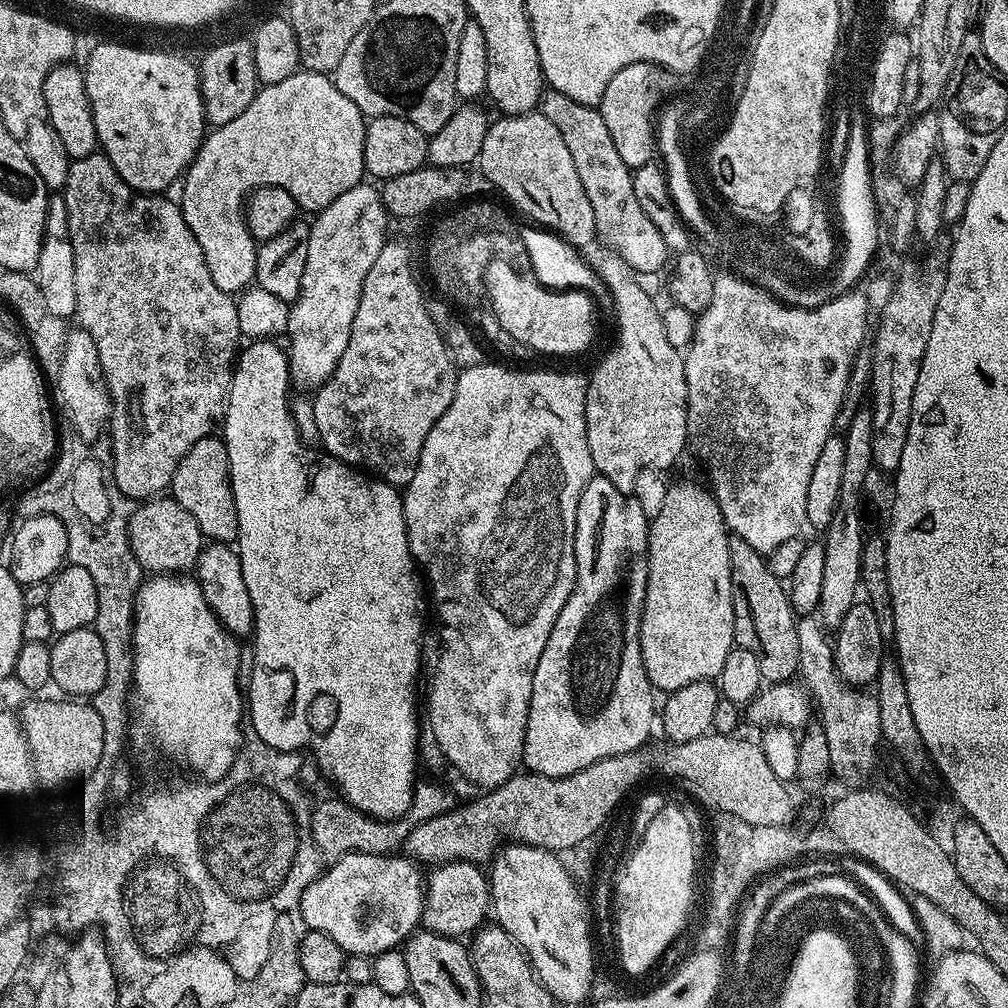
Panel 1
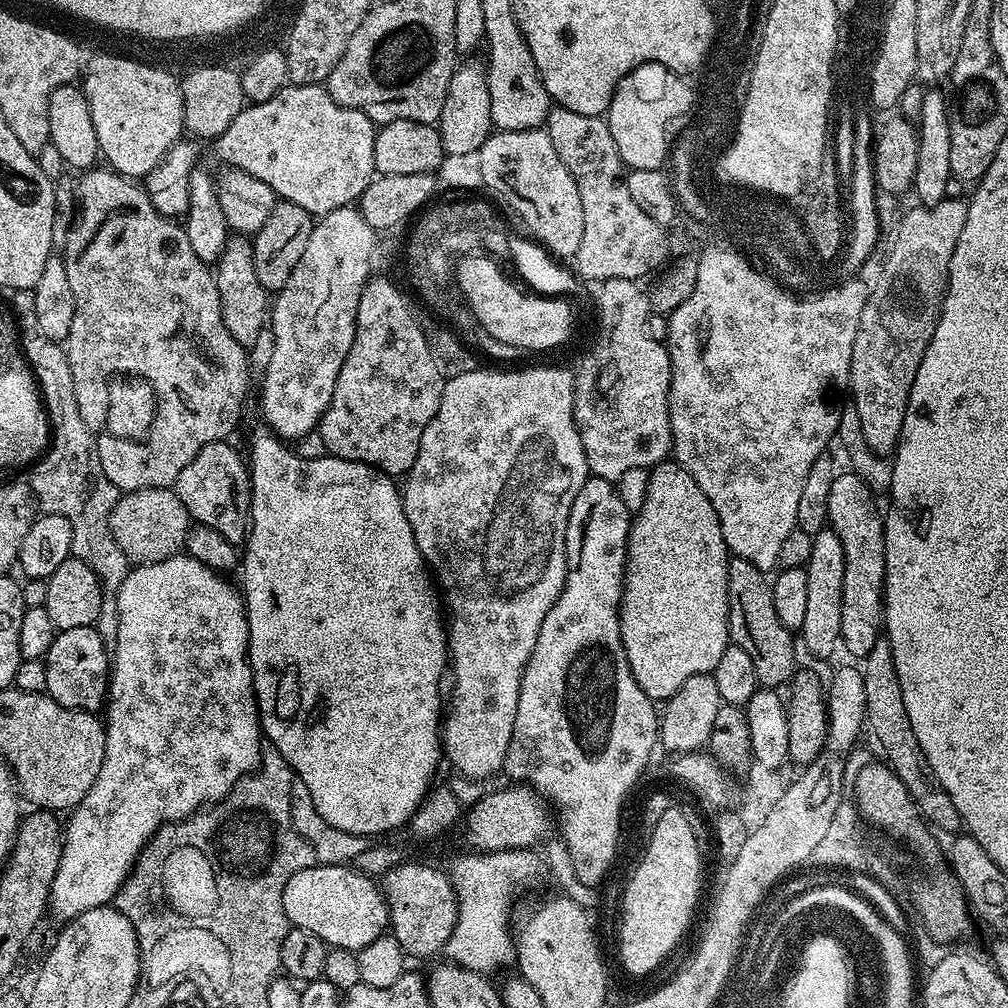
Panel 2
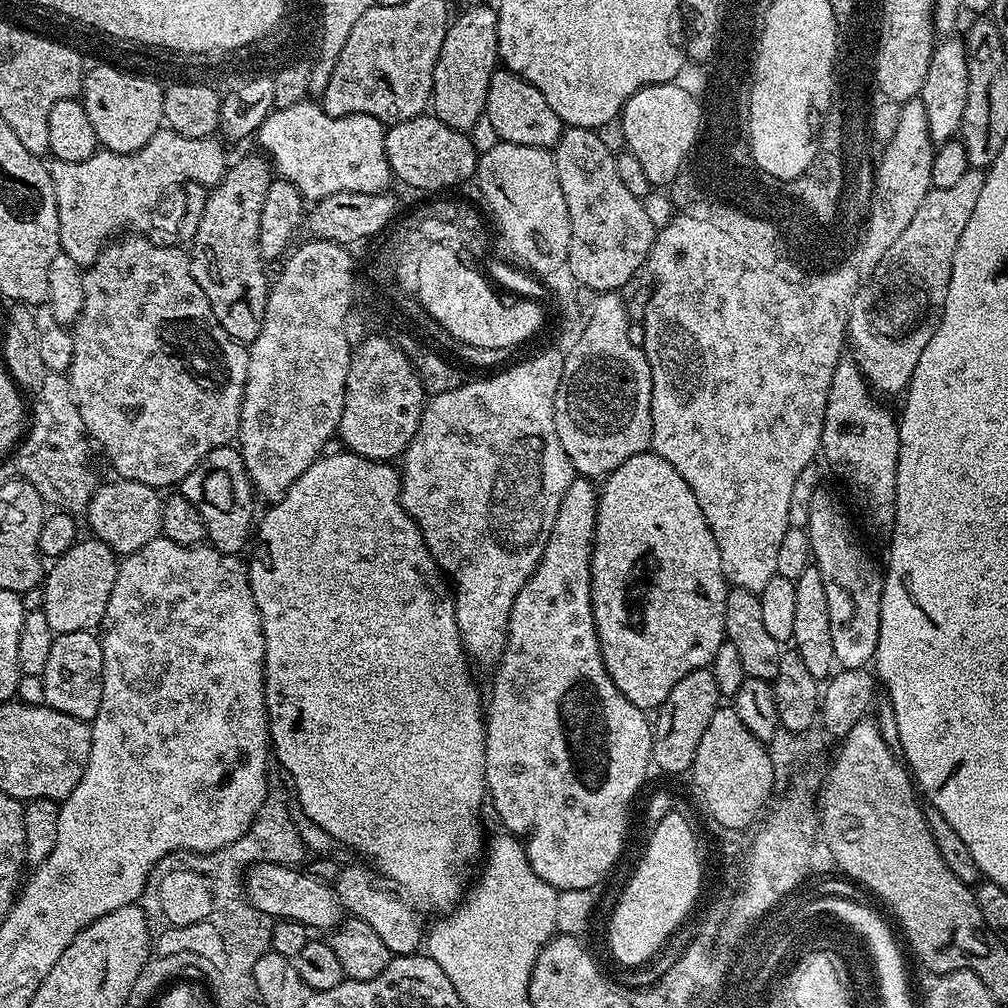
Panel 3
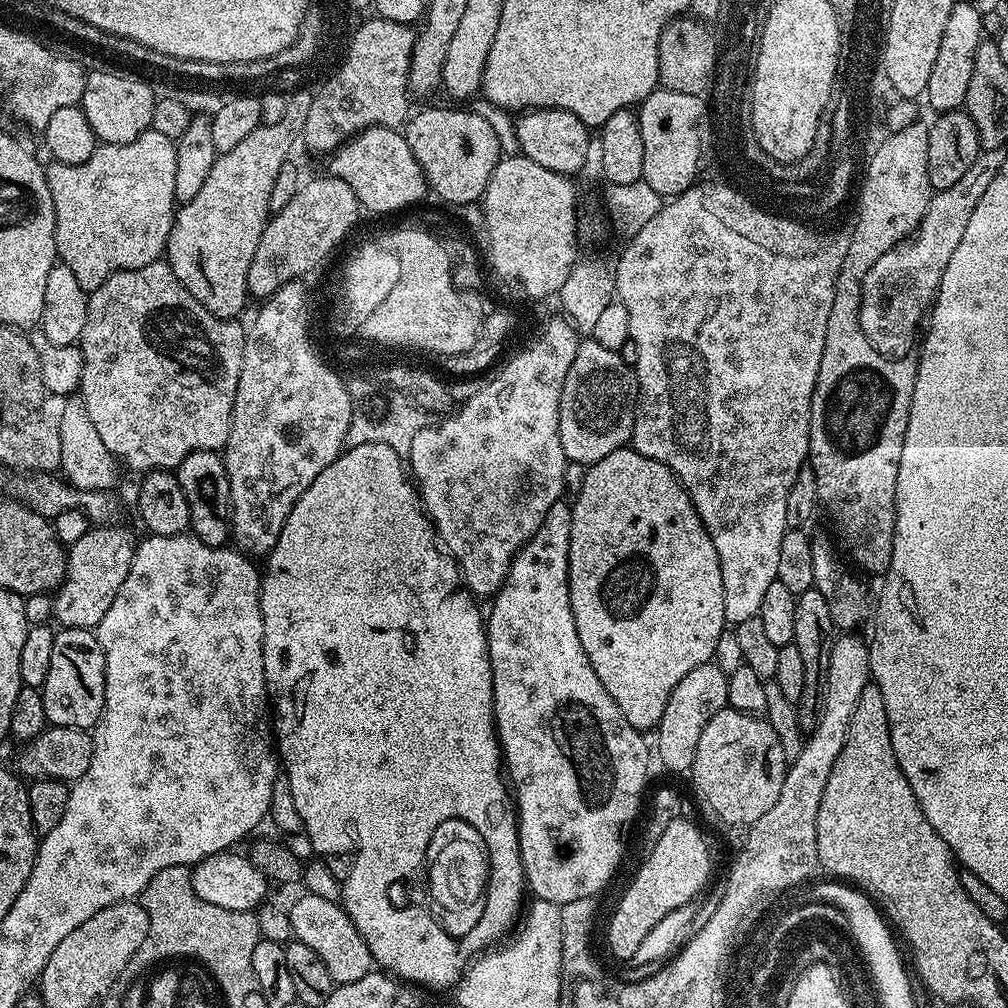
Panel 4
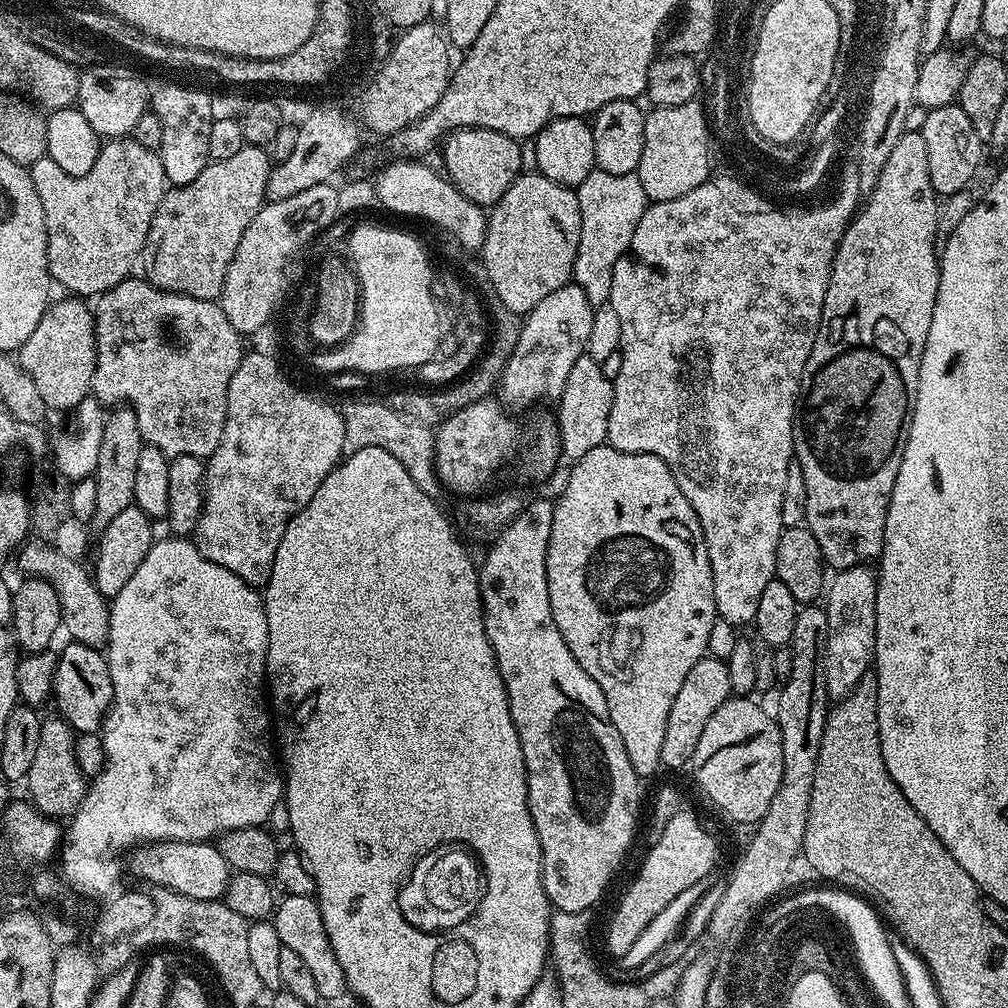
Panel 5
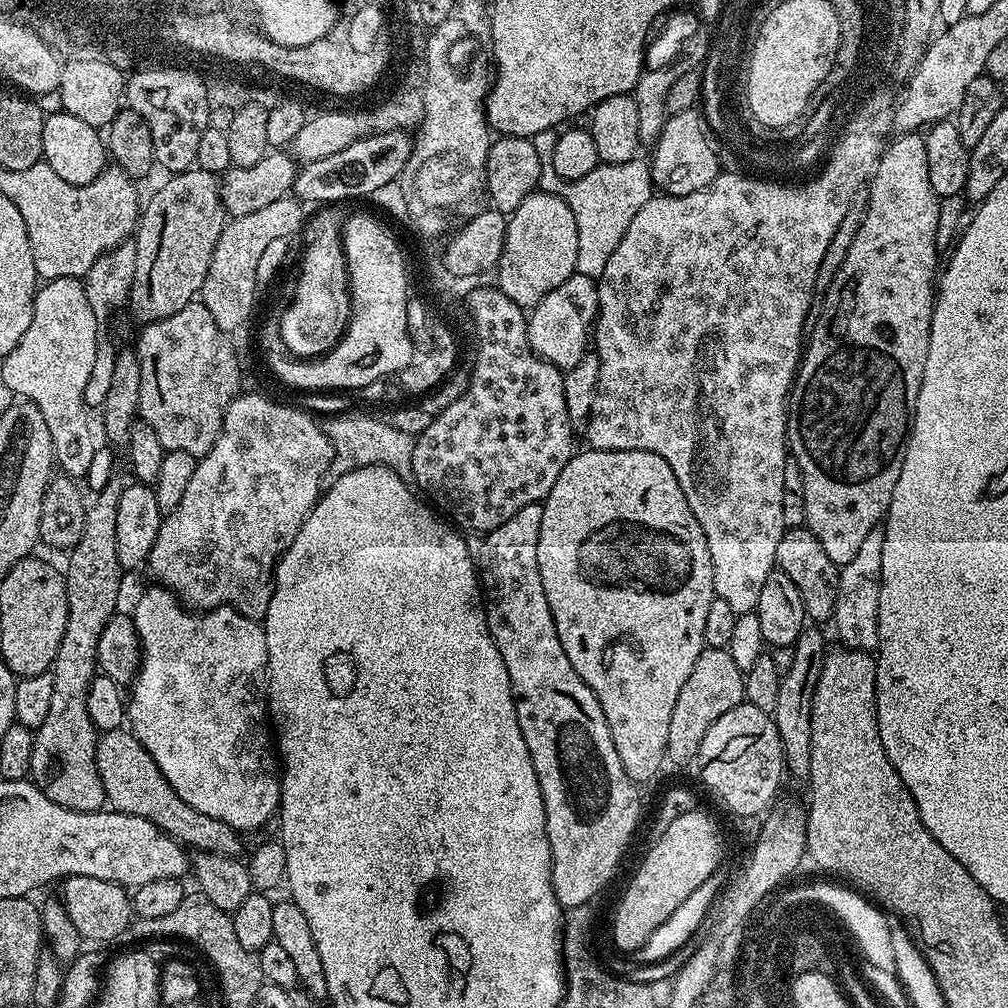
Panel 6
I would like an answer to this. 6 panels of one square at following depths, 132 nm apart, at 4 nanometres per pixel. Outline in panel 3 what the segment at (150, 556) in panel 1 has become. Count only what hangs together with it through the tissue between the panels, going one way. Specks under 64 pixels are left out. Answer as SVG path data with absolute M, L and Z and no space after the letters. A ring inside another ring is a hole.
M112 478L109 484L101 483L97 487L88 504L86 519L95 539L106 542L113 552L126 557L134 550L142 550L146 542L161 535L163 509L164 500L157 489L142 482Z

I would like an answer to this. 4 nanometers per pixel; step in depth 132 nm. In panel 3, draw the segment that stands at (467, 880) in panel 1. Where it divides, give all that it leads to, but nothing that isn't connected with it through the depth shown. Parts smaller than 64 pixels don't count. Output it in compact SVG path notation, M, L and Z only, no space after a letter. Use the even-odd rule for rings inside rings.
M343 865L339 878L334 883L334 891L340 899L341 907L353 918L366 922L378 938L385 942L393 955L413 955L424 940L422 922L415 910L400 897L390 894L377 882L375 873L365 865Z

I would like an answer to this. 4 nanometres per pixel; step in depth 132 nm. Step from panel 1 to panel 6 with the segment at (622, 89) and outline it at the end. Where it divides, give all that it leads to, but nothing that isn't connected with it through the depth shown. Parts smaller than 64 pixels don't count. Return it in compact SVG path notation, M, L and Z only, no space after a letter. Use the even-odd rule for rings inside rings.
M699 107L668 116L662 126L662 134L651 145L650 152L653 185L669 196L694 194L694 190L702 190L722 171L717 145Z

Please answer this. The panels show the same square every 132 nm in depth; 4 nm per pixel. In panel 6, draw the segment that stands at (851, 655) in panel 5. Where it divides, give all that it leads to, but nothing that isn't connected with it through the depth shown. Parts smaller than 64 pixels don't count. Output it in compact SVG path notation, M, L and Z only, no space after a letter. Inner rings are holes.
M877 526L866 534L862 547L854 553L854 558L840 568L838 578L838 598L834 606L832 620L836 632L840 635L839 643L845 648L859 648L871 653L878 642L878 598L882 582L882 542L883 527Z

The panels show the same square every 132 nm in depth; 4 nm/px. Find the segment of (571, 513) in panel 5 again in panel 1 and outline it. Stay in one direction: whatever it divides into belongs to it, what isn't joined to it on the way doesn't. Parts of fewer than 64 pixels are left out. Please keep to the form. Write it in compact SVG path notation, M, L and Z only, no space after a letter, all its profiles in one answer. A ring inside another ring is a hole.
M703 483L700 484L676 484L660 500L660 509L656 516L651 517L648 526L648 581L646 582L646 594L644 595L644 609L640 615L640 649L642 650L642 662L646 666L646 674L650 678L653 689L662 690L667 694L678 690L682 686L690 686L690 682L699 680L715 681L716 676L722 670L726 662L726 654L734 646L736 635L734 634L734 606L732 605L732 583L730 582L730 546L728 527L724 525L724 519L720 513L720 507L716 497Z

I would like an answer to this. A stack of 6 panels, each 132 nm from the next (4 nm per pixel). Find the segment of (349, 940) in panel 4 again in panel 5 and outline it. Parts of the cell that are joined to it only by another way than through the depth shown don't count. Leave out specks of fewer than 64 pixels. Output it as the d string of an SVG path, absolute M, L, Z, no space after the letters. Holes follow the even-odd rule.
M285 895L283 899L284 901L281 899L274 909L274 923L278 930L280 943L285 948L294 950L294 954L301 956L302 963L309 968L314 977L321 1001L342 999L348 992L348 979L342 966L338 966L334 946L330 946L330 938L326 934L326 926L322 922L320 905L311 895Z

